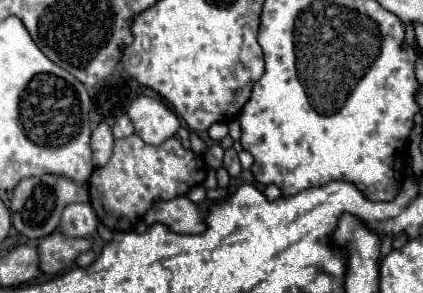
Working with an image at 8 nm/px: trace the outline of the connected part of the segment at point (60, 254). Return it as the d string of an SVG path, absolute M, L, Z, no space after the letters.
M53 232L39 240L39 268L45 274L59 274L61 270L73 266L75 258L91 248L91 240L85 238L69 238L61 232Z

